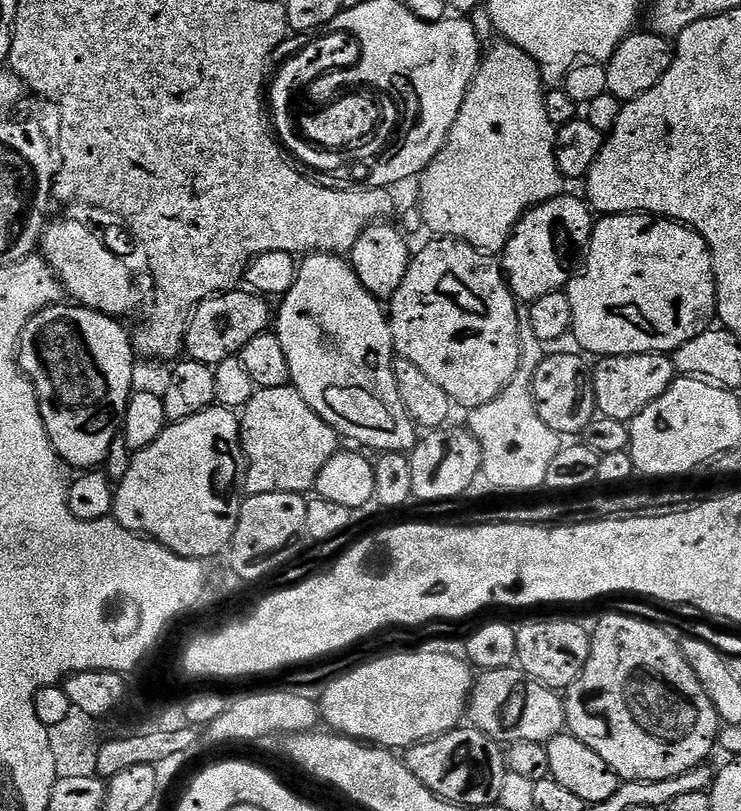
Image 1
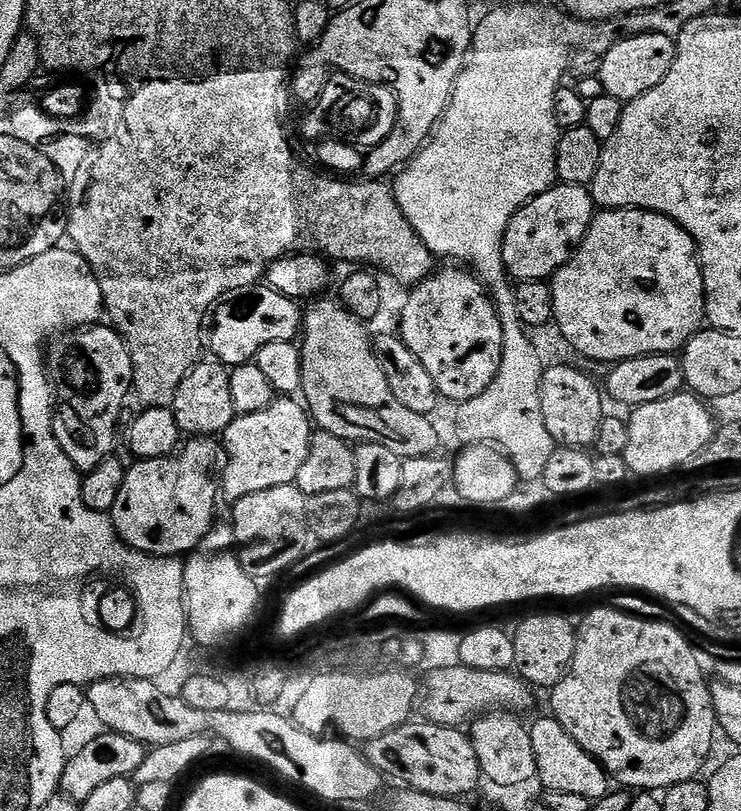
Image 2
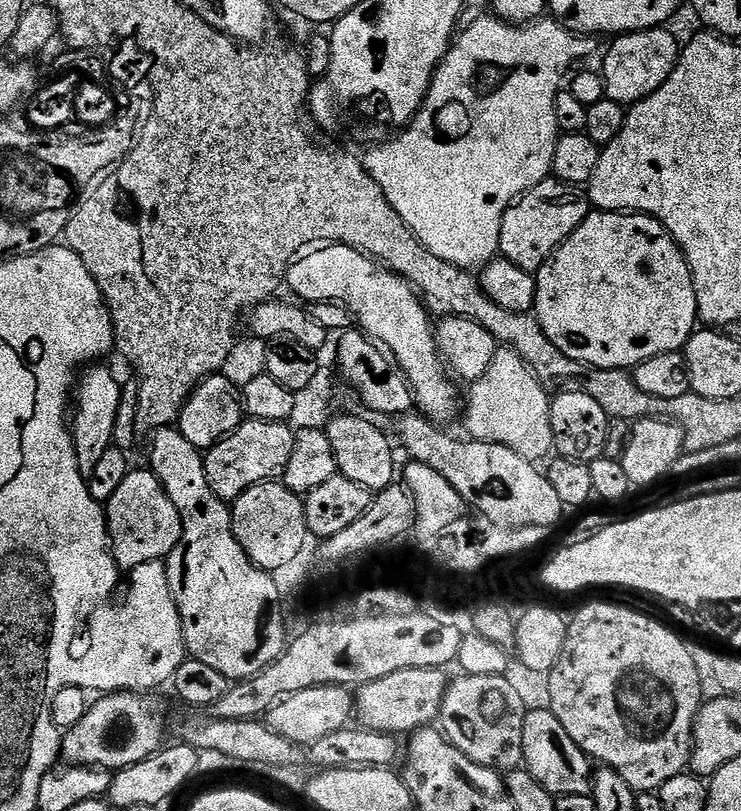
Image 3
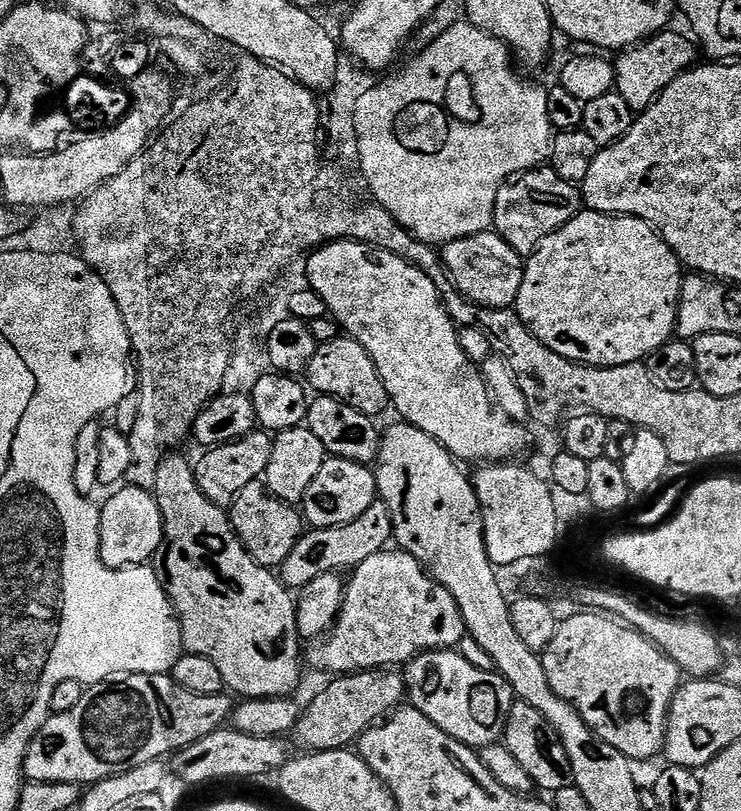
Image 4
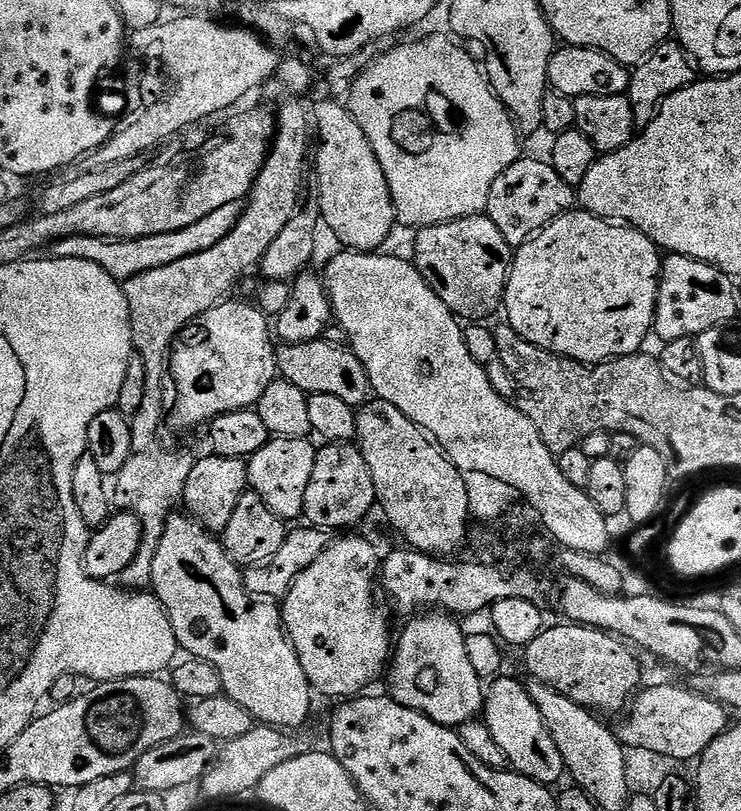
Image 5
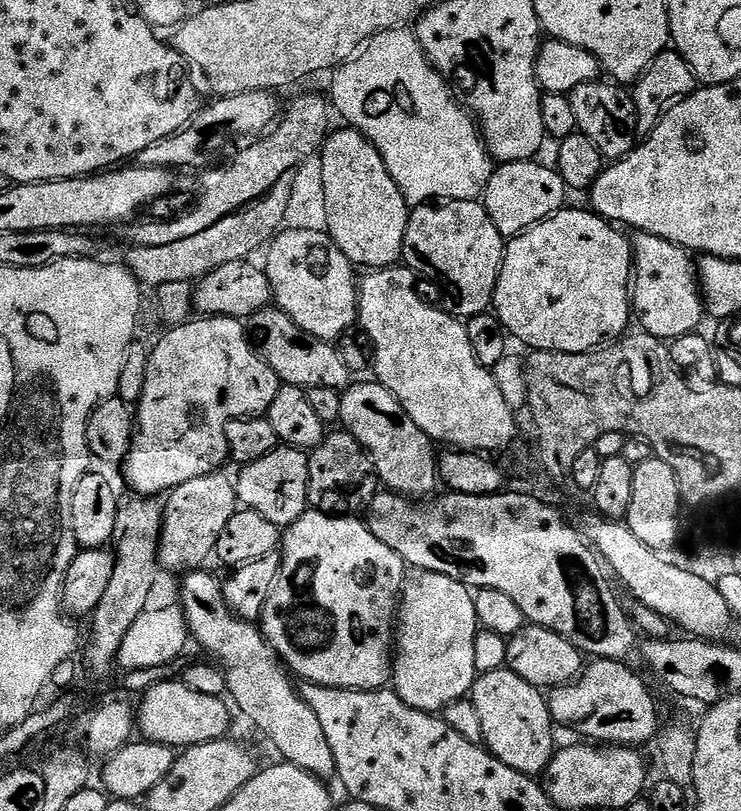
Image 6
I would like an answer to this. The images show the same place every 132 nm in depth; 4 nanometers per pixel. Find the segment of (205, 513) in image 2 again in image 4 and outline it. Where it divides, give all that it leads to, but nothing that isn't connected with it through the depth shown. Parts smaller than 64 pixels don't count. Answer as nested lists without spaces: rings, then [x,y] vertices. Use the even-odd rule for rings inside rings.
[[[120,486],[100,508],[100,553],[106,566],[117,570],[136,570],[156,551],[165,547],[164,519],[155,495],[146,488]]]

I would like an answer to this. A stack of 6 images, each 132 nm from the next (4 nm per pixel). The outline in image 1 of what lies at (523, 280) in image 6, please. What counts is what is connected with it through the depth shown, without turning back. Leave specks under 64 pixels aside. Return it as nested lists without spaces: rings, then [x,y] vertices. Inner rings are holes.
[[[643,212],[604,214],[593,223],[588,255],[566,291],[572,315],[571,335],[576,336],[585,353],[593,352],[596,358],[647,352],[671,354],[686,346],[690,338],[709,331],[717,319],[716,279],[706,242],[685,224]]]

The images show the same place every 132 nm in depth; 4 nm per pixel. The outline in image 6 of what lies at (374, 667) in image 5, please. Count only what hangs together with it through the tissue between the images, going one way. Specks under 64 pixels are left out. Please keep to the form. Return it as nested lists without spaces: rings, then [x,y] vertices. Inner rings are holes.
[[[309,510],[303,512],[294,523],[289,524],[282,532],[282,555],[278,578],[274,578],[274,586],[270,590],[270,598],[266,598],[266,606],[262,606],[262,614],[258,627],[268,645],[273,648],[281,661],[301,681],[310,684],[321,684],[323,688],[350,688],[357,692],[374,692],[383,689],[392,678],[392,661],[394,659],[394,621],[398,616],[400,592],[404,588],[406,565],[402,557],[394,554],[390,546],[378,542],[363,519],[351,516],[329,516],[326,512]]]

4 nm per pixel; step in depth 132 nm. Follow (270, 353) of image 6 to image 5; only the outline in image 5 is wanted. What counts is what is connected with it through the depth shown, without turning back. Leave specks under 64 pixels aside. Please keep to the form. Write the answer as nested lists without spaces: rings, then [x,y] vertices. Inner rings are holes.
[[[327,339],[311,340],[305,344],[284,344],[276,353],[276,366],[279,375],[289,380],[298,390],[314,394],[331,394],[346,406],[359,409],[370,399],[368,375],[358,362],[358,358],[347,347],[339,348],[336,344],[327,344]]]

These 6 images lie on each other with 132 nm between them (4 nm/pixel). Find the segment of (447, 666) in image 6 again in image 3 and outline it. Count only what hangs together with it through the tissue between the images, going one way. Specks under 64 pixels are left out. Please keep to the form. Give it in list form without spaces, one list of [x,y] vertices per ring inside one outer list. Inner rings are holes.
[[[460,674],[457,677],[457,680],[455,677],[449,683],[438,717],[439,727],[444,735],[448,737],[448,741],[458,750],[462,750],[462,754],[466,754],[466,758],[470,758],[487,768],[494,768],[501,774],[507,774],[513,768],[521,767],[524,762],[522,722],[526,711],[523,694],[508,681],[509,677],[507,675],[465,676]]]

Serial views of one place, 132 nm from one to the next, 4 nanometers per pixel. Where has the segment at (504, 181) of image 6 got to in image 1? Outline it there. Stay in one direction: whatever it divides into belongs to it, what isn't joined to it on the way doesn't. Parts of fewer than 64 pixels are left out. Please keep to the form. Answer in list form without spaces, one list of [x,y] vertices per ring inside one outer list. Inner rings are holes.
[[[561,194],[536,204],[512,229],[502,253],[504,279],[520,302],[531,302],[567,289],[588,255],[594,212],[587,199]]]

